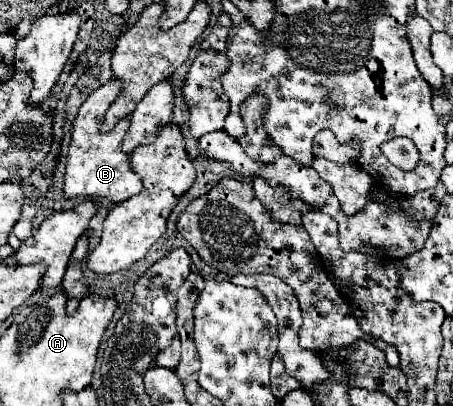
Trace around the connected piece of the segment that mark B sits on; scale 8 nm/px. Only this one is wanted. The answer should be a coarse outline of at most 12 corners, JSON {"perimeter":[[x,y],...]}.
{"perimeter":[[123,82],[79,108],[65,172],[67,198],[113,204],[141,192],[121,142],[130,117],[101,132]]}

